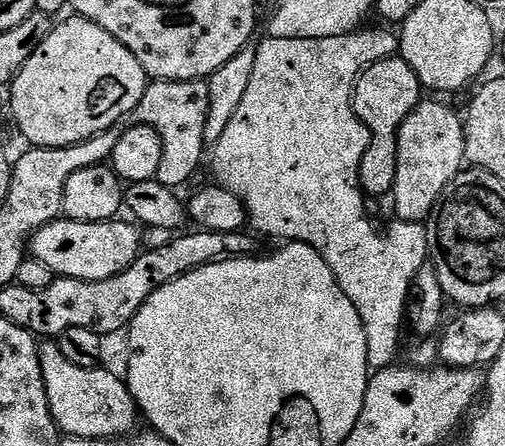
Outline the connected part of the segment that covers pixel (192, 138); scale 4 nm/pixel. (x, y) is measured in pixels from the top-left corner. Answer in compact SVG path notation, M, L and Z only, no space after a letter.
M151 80L144 91L144 99L140 99L138 106L130 112L129 120L133 124L152 127L156 135L160 135L162 154L156 180L161 185L177 190L178 185L193 179L202 161L202 151L207 148L204 127L208 105L209 87L206 81Z

